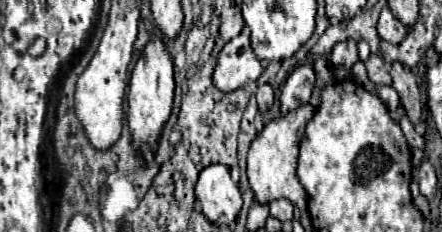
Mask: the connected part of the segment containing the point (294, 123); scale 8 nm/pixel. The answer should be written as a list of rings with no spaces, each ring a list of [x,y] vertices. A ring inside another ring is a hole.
[[[303,104],[271,120],[251,142],[249,156],[247,156],[247,176],[249,176],[249,184],[257,202],[263,204],[275,198],[289,198],[301,210],[307,206],[307,192],[303,190],[295,174],[295,162],[299,158],[299,138],[303,138],[303,130],[313,116],[315,116],[315,106]]]

